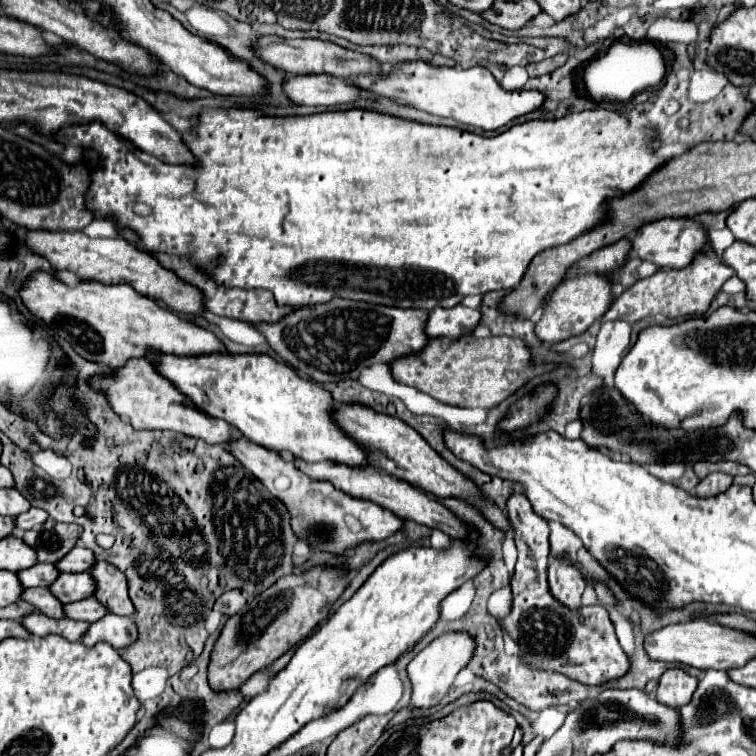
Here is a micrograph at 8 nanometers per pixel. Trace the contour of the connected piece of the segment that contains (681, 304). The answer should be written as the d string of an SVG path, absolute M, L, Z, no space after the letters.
M707 248L699 252L693 258L693 264L681 270L657 270L653 276L637 280L631 288L627 288L611 308L605 312L603 320L625 320L629 324L653 316L653 314L663 314L667 318L683 318L683 316L699 316L707 312L711 300L715 294L721 290L725 280L733 276L733 268L729 268L713 248Z

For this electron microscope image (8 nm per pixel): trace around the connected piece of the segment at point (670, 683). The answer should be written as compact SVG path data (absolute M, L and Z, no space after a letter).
M669 668L661 674L657 684L657 700L671 708L681 708L691 702L697 690L697 678L683 668Z

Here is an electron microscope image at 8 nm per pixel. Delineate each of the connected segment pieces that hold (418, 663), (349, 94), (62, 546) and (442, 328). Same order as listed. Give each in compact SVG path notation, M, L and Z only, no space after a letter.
M445 632L437 636L431 644L427 644L407 666L411 684L413 684L413 696L411 704L419 708L429 708L441 702L441 698L447 694L451 684L455 682L455 676L461 668L469 664L469 660L475 654L475 640L469 636L469 632Z
M285 74L283 92L295 104L323 108L353 102L359 96L359 90L351 80L329 74Z
M49 518L39 528L25 530L23 542L35 548L39 562L57 562L75 546L81 532L79 524L63 524Z
M457 304L453 308L433 308L425 324L425 334L431 338L441 336L453 340L461 336L465 330L473 332L479 324L479 318L479 310L471 310L463 304Z

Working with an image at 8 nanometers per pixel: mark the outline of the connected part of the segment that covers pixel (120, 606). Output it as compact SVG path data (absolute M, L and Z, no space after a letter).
M95 562L89 570L95 580L95 598L113 612L123 616L133 616L133 604L127 596L127 578L109 562Z

